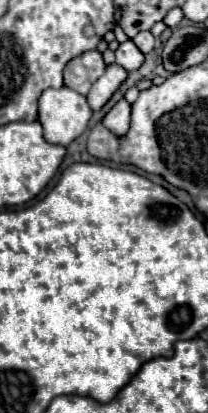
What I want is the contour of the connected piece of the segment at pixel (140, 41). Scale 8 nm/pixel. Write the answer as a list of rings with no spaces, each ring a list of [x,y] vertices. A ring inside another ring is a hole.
[[[141,31],[137,33],[137,37],[133,37],[133,43],[139,47],[141,53],[151,53],[155,45],[155,37],[151,35],[151,31]]]

